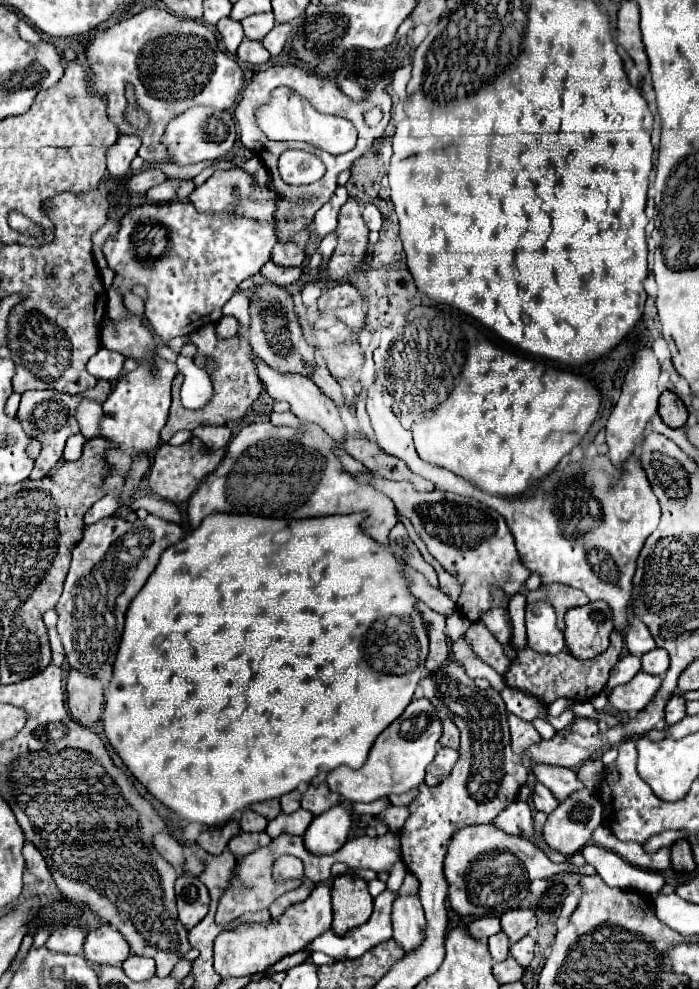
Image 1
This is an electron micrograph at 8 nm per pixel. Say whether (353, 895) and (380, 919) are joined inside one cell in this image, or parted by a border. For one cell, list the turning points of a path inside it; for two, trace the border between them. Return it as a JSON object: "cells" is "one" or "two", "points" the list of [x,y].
{"cells":"two","points":[[331,929],[336,935],[345,936],[353,928],[362,926],[373,913],[374,899]]}

